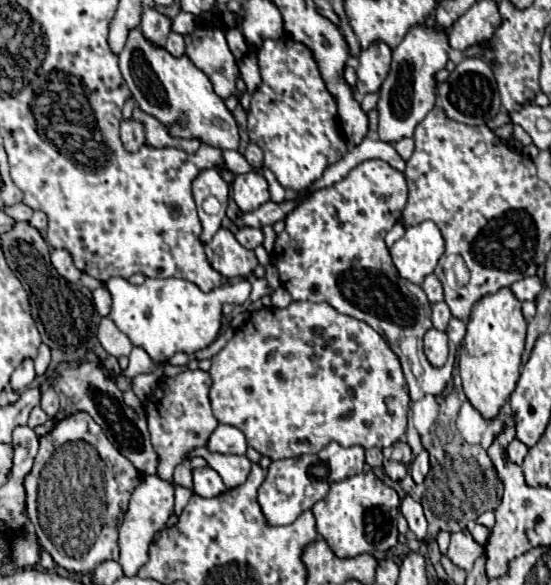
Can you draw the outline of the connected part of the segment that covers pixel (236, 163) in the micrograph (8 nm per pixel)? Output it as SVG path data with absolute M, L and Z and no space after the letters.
M223 150L224 167L235 175L253 171L253 167L246 161L245 157L237 150Z

